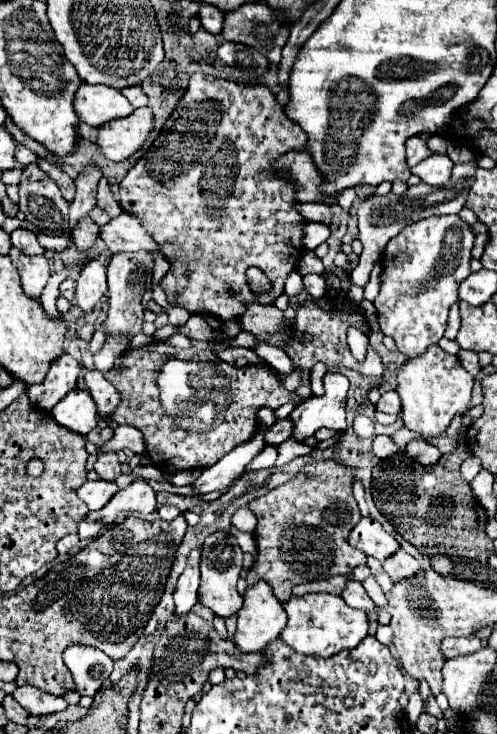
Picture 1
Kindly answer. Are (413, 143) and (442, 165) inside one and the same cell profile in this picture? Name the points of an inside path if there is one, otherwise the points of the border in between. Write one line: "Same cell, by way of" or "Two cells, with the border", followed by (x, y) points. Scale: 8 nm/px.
Two cells, with the border (411, 169), (413, 167), (416, 167), (420, 162), (422, 162), (422, 160), (429, 158), (432, 154)

